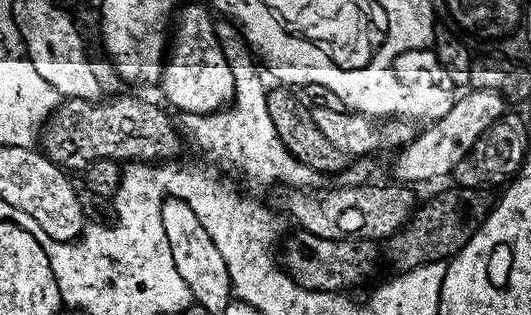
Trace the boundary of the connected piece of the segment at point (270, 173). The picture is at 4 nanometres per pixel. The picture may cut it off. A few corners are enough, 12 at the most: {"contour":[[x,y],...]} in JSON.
{"contour":[[232,20],[217,42],[235,79],[231,107],[209,113],[192,148],[284,187],[319,174],[271,123],[254,54]]}

